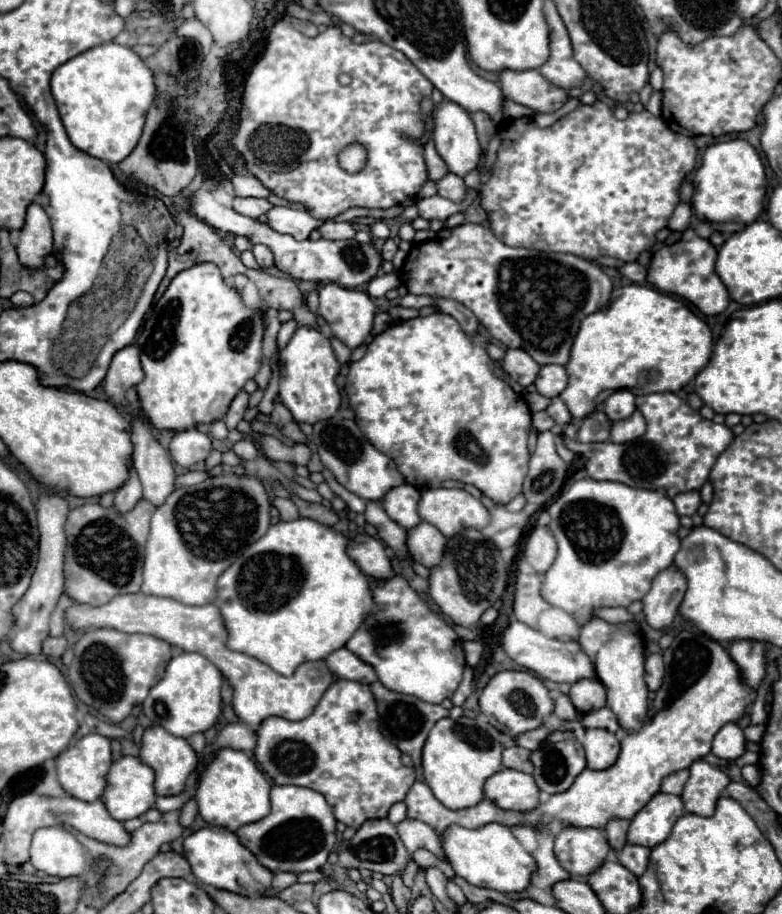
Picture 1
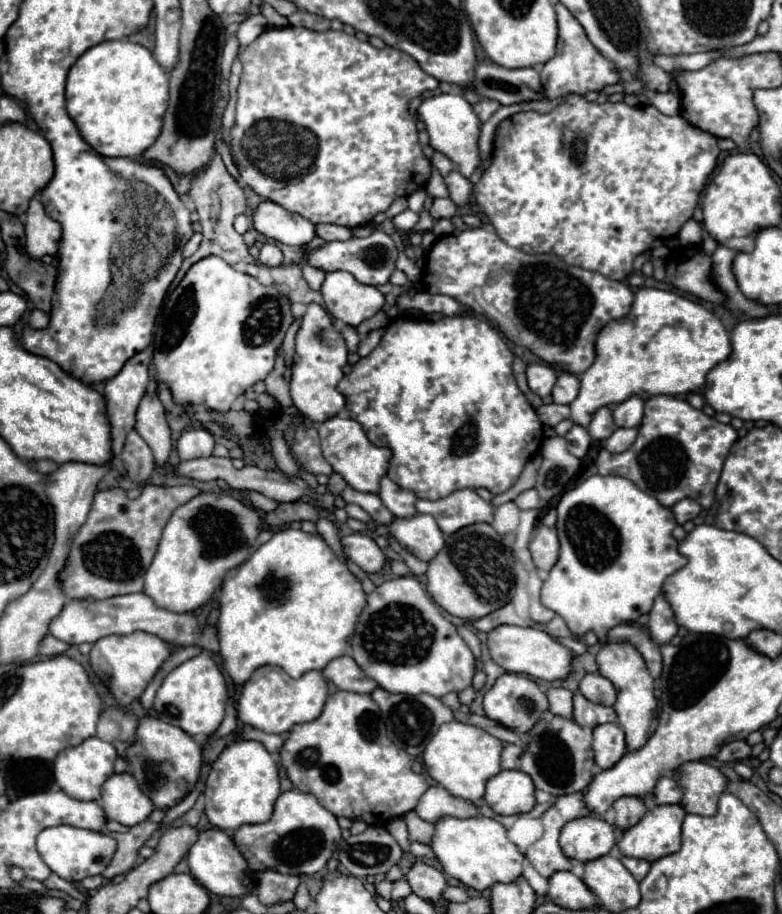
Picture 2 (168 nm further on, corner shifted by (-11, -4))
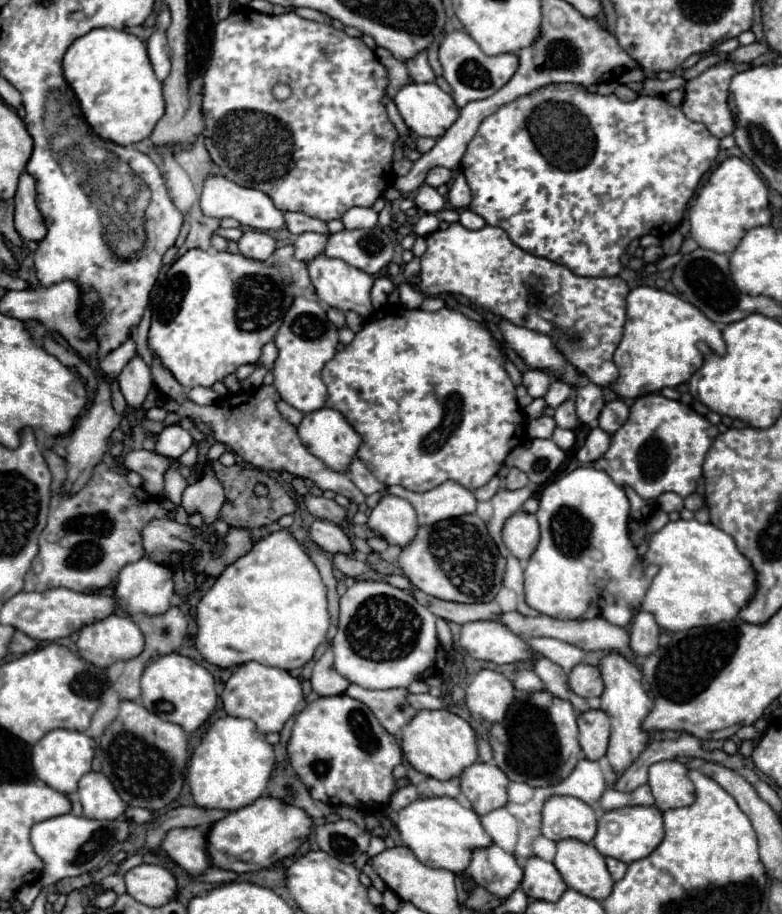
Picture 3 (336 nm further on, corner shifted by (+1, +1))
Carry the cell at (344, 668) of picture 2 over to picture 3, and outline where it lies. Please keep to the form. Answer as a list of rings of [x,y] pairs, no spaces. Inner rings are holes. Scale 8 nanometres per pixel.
[[[330,647],[316,661],[314,671],[312,671],[312,677],[310,677],[310,683],[312,683],[312,689],[318,695],[322,695],[322,697],[342,695],[348,689],[350,681],[346,677],[342,677],[340,673],[336,673],[336,669],[334,669],[334,655],[332,655]]]

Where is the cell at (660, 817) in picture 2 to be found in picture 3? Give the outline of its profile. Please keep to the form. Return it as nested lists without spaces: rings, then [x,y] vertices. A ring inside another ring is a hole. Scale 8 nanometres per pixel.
[[[628,805],[606,811],[598,819],[598,833],[592,843],[604,857],[614,857],[624,863],[632,863],[638,861],[640,857],[648,857],[648,853],[652,853],[652,849],[656,849],[656,845],[660,845],[662,839],[664,839],[664,819],[660,809],[656,809],[654,805],[650,807]]]

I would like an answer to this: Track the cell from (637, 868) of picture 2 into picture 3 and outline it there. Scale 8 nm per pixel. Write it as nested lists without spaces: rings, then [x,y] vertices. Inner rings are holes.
[[[612,857],[606,859],[606,865],[608,865],[608,871],[610,871],[610,875],[612,875],[614,881],[620,881],[620,877],[624,877],[624,873],[626,873],[626,869],[628,869],[626,863],[622,863],[622,861],[618,861],[618,859],[612,859]]]

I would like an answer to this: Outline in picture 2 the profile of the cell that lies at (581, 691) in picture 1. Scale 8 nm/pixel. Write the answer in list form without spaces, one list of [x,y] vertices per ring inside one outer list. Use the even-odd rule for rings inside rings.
[[[586,674],[580,680],[580,692],[596,704],[604,704],[604,706],[612,706],[616,702],[616,690],[612,686],[612,682],[608,678],[604,678],[602,674]]]

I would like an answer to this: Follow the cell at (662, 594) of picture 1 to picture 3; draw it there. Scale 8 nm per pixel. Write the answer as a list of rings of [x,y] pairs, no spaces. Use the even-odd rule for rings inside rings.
[[[638,611],[632,625],[630,625],[630,647],[636,655],[644,657],[658,649],[658,635],[660,627],[656,619],[648,611]]]

